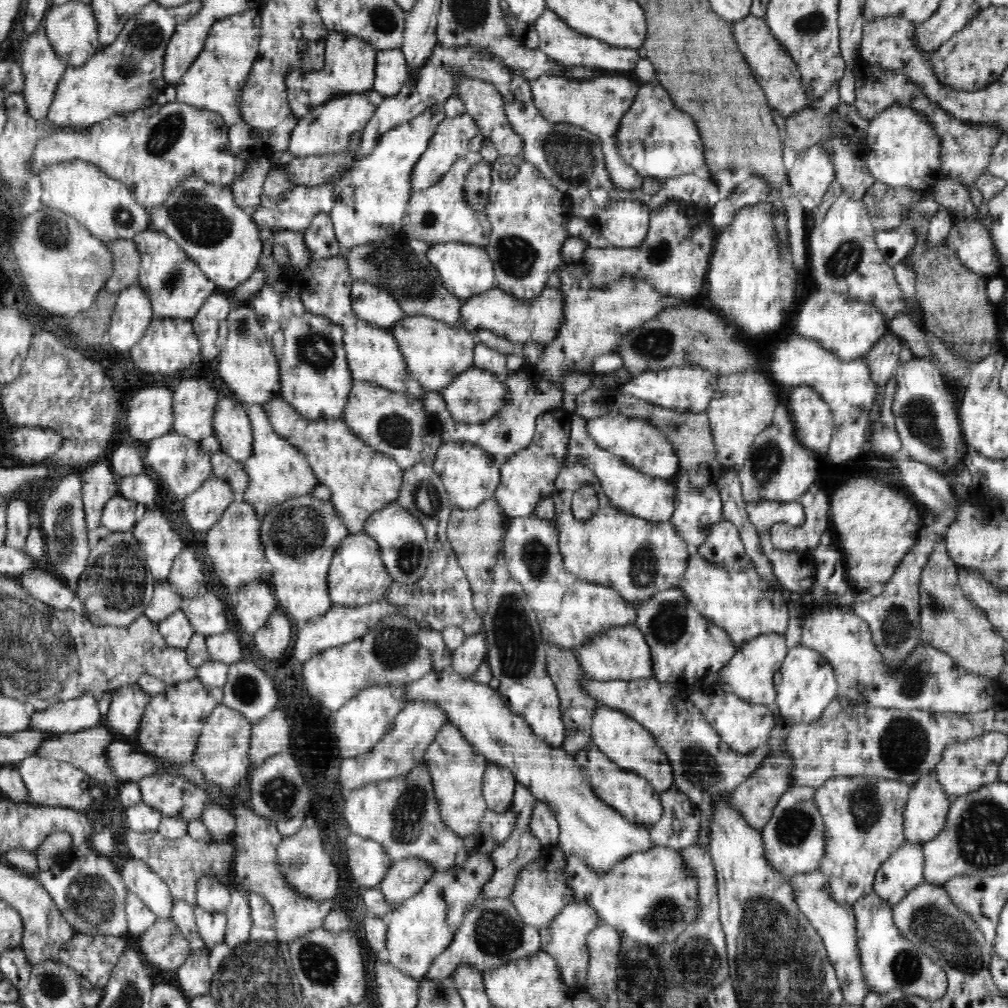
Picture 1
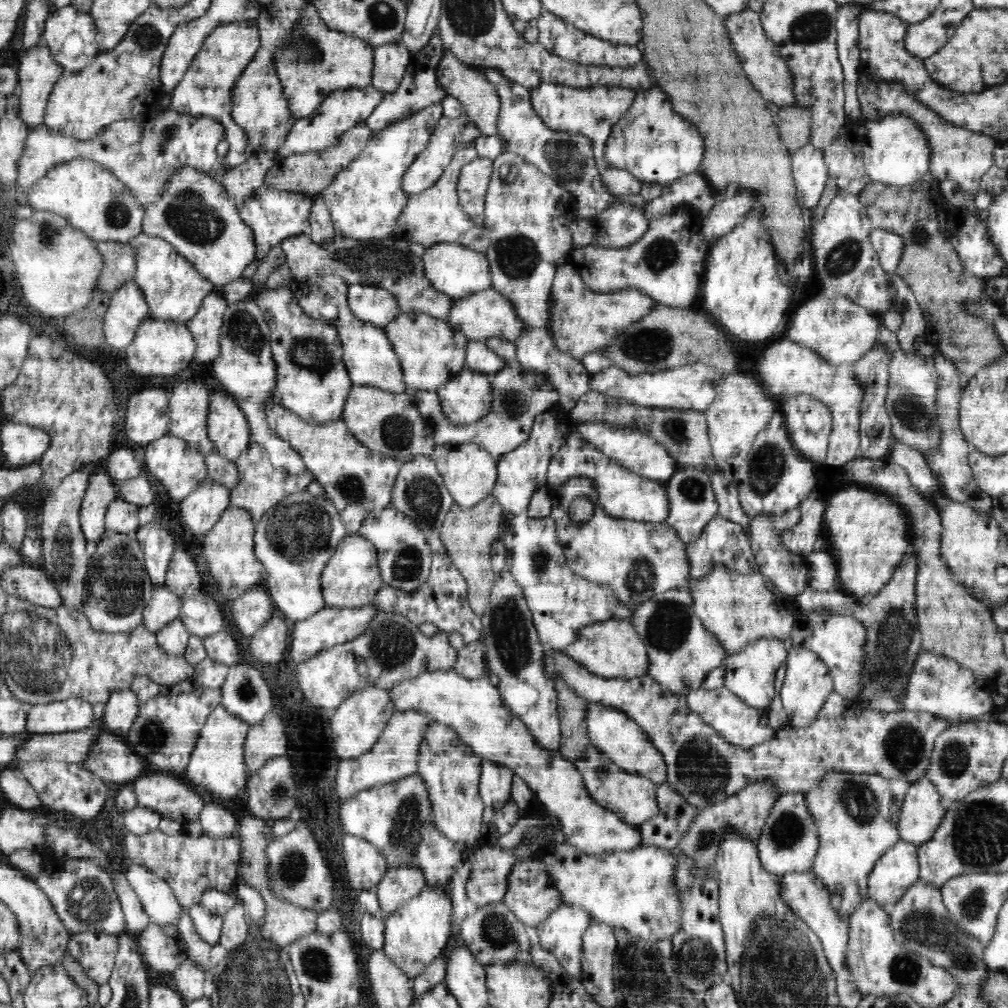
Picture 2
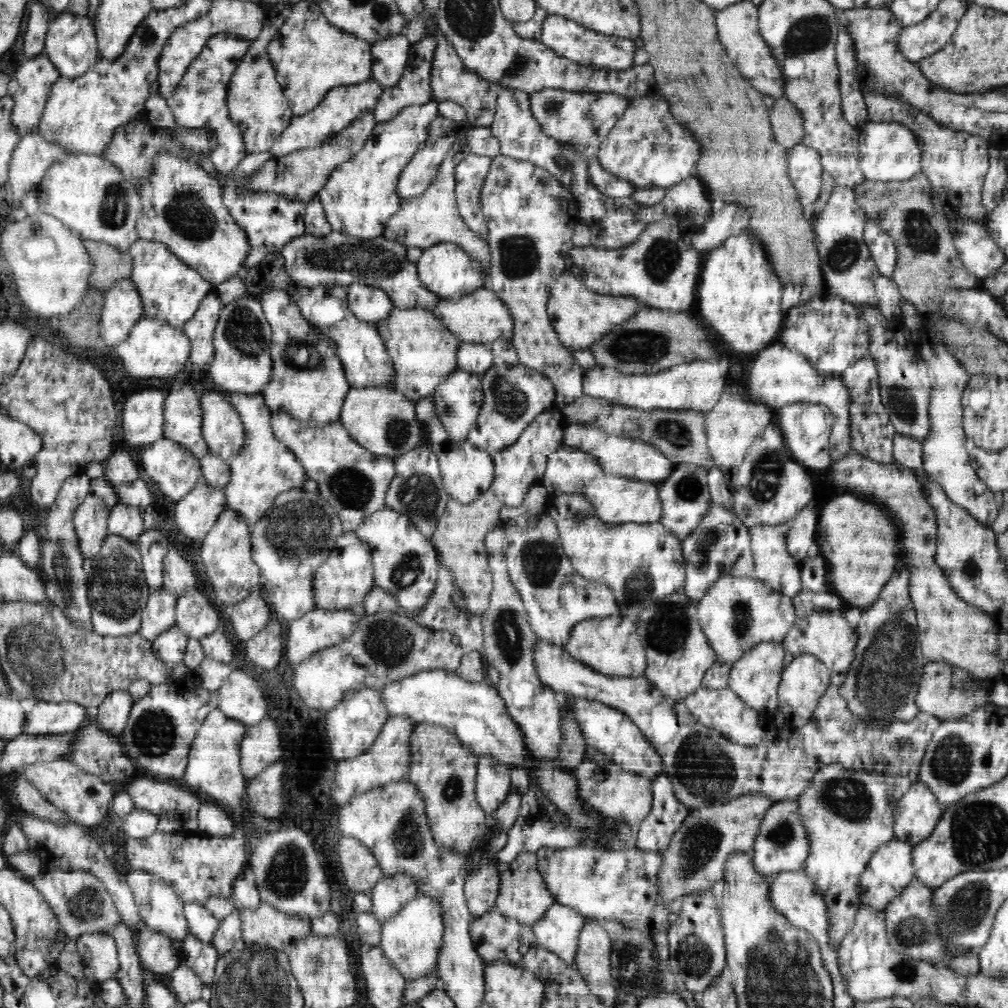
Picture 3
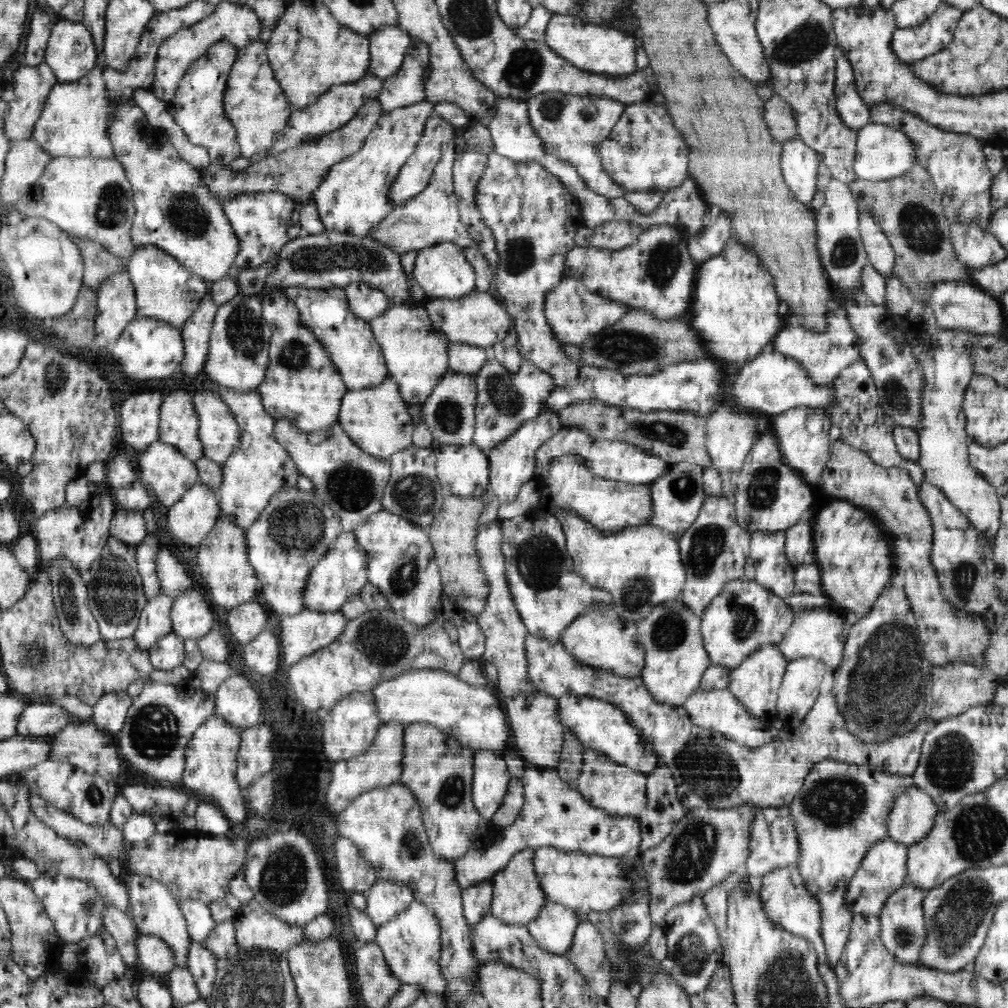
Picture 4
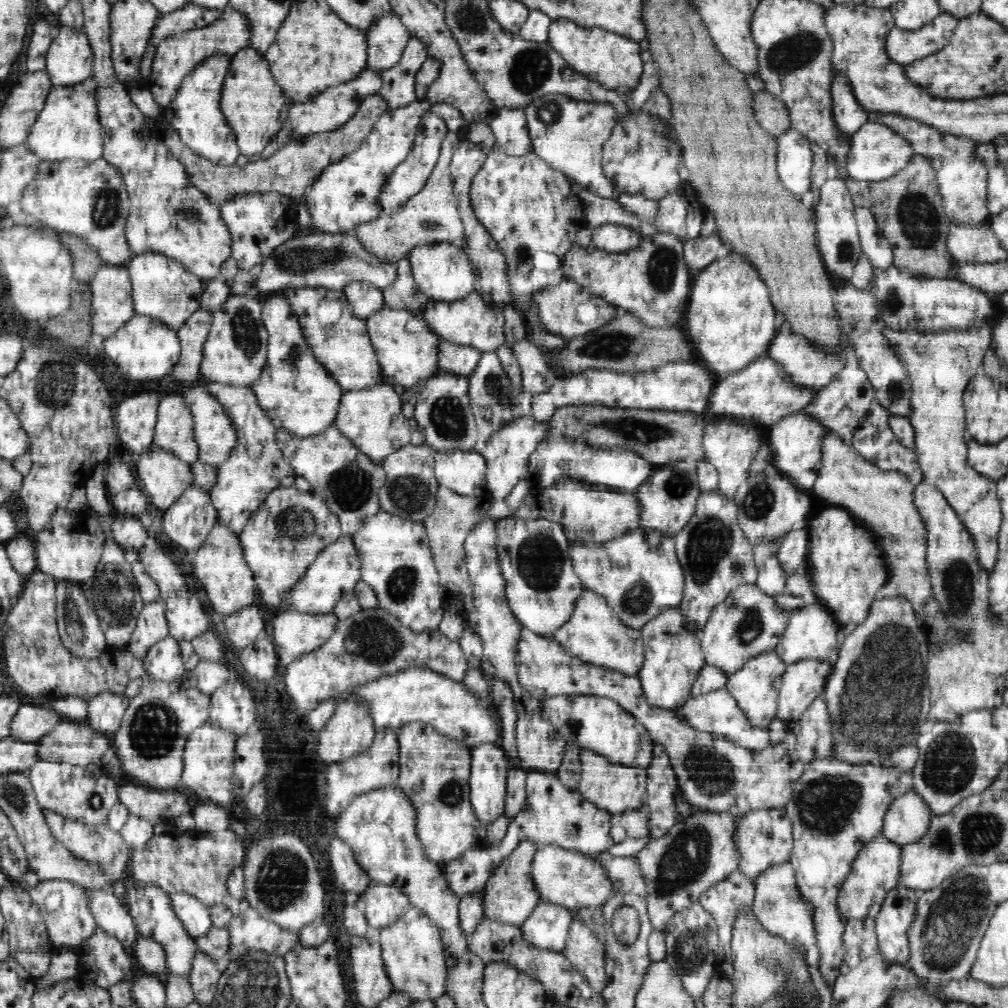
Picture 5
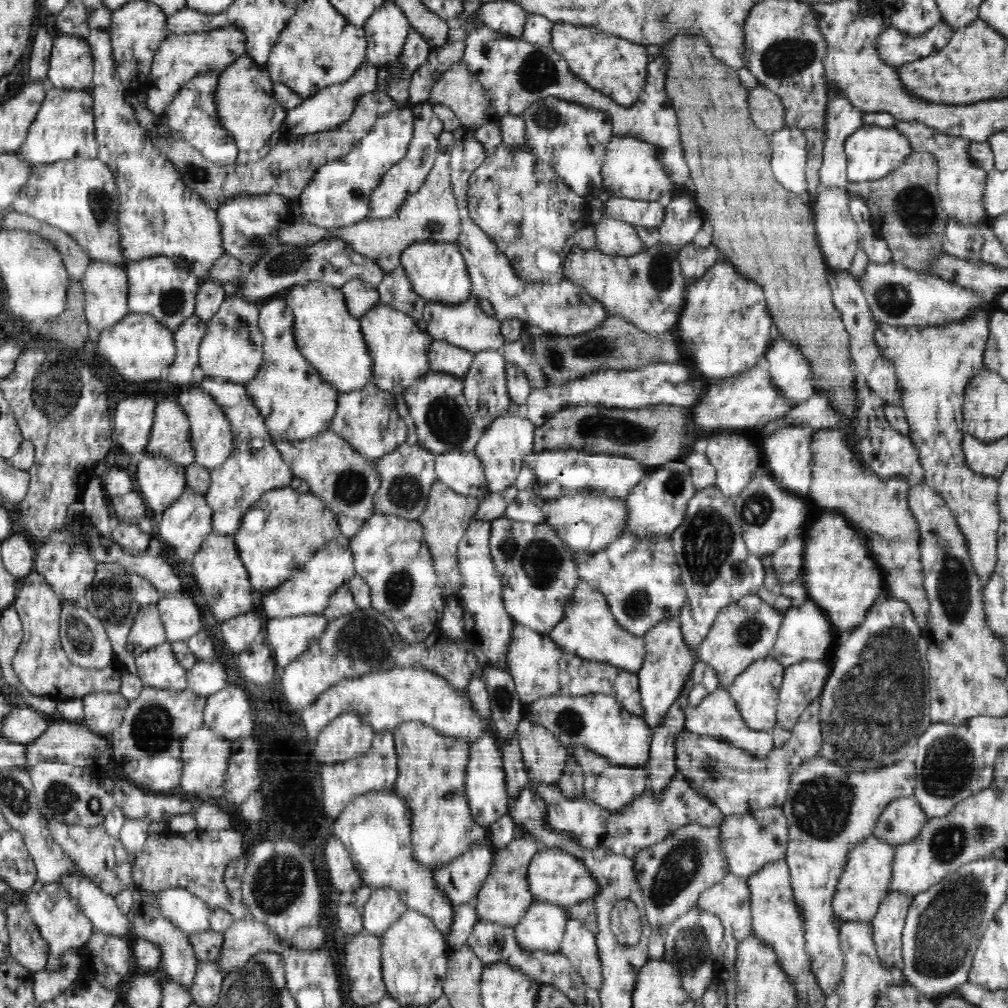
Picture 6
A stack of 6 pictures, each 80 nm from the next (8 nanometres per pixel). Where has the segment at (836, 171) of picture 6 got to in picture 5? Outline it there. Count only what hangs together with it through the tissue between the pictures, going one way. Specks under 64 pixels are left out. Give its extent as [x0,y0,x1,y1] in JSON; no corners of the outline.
[831,73,869,135]

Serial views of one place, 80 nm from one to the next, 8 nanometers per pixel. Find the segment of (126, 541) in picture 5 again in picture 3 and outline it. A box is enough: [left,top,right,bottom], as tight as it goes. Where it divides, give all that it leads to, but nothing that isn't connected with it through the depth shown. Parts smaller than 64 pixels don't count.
[108,502,145,541]

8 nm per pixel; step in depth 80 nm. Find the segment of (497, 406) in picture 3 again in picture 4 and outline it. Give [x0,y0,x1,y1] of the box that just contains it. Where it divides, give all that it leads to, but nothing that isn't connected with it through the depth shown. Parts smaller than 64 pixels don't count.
[472,358,554,453]

